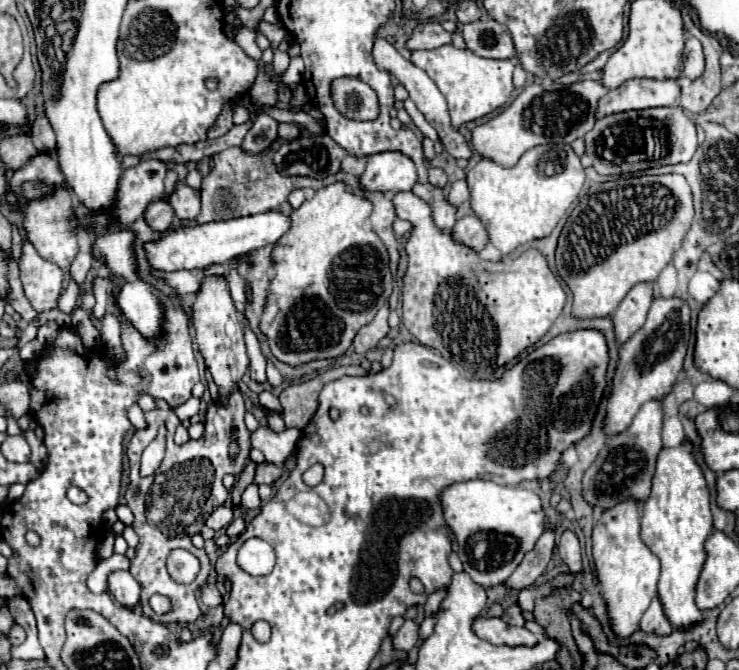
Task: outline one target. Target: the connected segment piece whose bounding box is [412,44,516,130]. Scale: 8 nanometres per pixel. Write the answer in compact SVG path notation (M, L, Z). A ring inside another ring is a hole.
M452 44L434 48L434 50L416 50L412 52L412 62L420 66L440 88L448 102L448 112L452 118L452 126L458 130L462 124L470 120L478 120L496 108L500 108L512 94L512 72L514 60L490 60L472 54L468 48L460 50Z

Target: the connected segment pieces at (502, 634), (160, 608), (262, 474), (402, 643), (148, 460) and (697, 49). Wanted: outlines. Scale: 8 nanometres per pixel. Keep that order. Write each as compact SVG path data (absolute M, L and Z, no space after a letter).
M478 618L474 632L494 646L536 646L536 642L540 642L540 638L526 628L508 626L500 618Z
M154 594L150 598L150 606L156 614L166 614L172 610L172 600L168 596L162 596L162 594Z
M264 462L264 464L258 464L256 466L256 476L254 476L254 484L274 484L282 474L282 468L280 466L274 466L270 462Z
M406 620L404 626L398 630L396 638L392 640L394 650L410 652L418 644L418 624L414 620Z
M161 425L155 440L144 450L141 457L140 474L142 477L153 475L165 455L166 428Z
M696 38L686 40L684 48L684 68L682 74L690 80L696 80L704 72L704 54L702 54L702 44Z

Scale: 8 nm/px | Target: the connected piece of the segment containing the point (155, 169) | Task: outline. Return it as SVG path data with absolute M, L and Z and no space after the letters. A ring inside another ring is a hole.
M150 158L124 170L120 176L120 190L116 190L116 210L112 210L120 226L130 226L144 216L150 202L162 198L166 170L164 162Z

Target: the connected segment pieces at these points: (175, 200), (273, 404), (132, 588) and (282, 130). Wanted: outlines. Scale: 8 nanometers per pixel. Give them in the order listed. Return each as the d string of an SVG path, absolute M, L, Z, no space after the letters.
M178 184L176 190L170 194L168 202L174 208L176 218L182 220L192 220L200 212L200 196L188 184Z
M270 390L260 392L260 402L262 402L262 406L266 406L268 410L274 410L274 412L282 414L282 404L280 404L280 400L278 400Z
M114 572L108 578L108 592L126 608L134 608L140 602L140 584L130 572Z
M280 124L278 126L278 136L284 140L294 140L300 136L300 128L294 124Z

